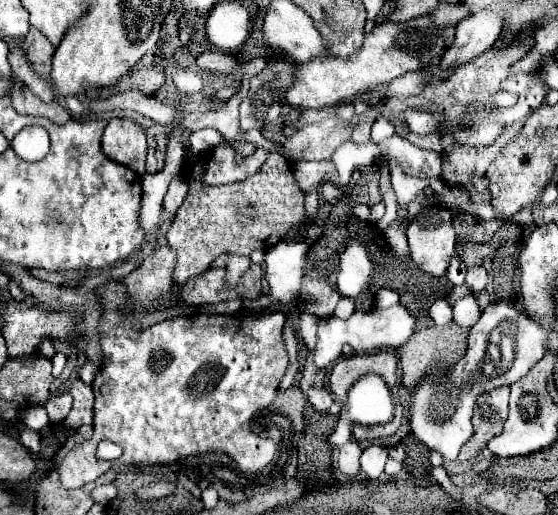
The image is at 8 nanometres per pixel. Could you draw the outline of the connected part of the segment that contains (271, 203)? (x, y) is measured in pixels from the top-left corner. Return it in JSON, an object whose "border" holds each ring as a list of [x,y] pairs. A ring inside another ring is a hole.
{"border":[[[270,153],[258,173],[230,185],[204,185],[204,165],[206,161],[202,157],[186,161],[182,177],[186,175],[188,195],[166,233],[168,245],[178,253],[178,265],[174,269],[174,281],[178,285],[204,273],[220,253],[250,255],[254,249],[268,251],[306,217],[304,193],[292,177],[290,163],[280,153]]]}

